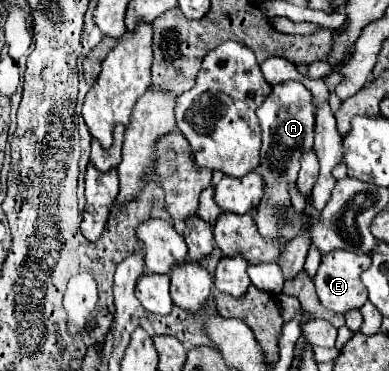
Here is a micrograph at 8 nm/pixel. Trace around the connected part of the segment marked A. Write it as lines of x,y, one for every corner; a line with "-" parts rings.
284,81
272,87
268,99
256,111
262,125
262,153
258,173
264,177
266,195
270,195
270,205
286,207
290,205
288,183
294,183
300,169
300,155
314,145
314,105
312,95
300,81

